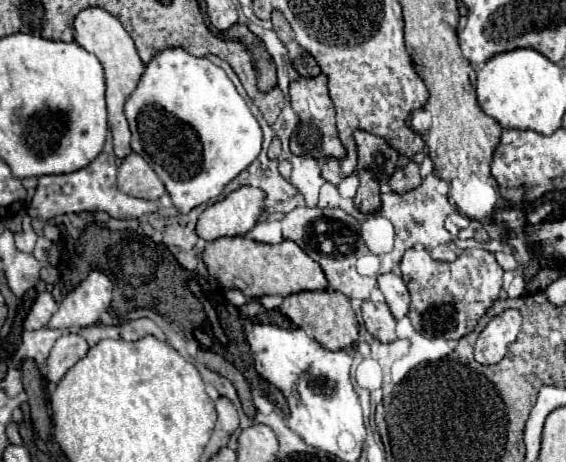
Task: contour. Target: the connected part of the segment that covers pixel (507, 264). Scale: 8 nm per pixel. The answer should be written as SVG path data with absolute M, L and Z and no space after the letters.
M495 252L495 258L499 262L499 266L503 270L515 270L517 268L517 260L513 254L505 254L505 252Z

